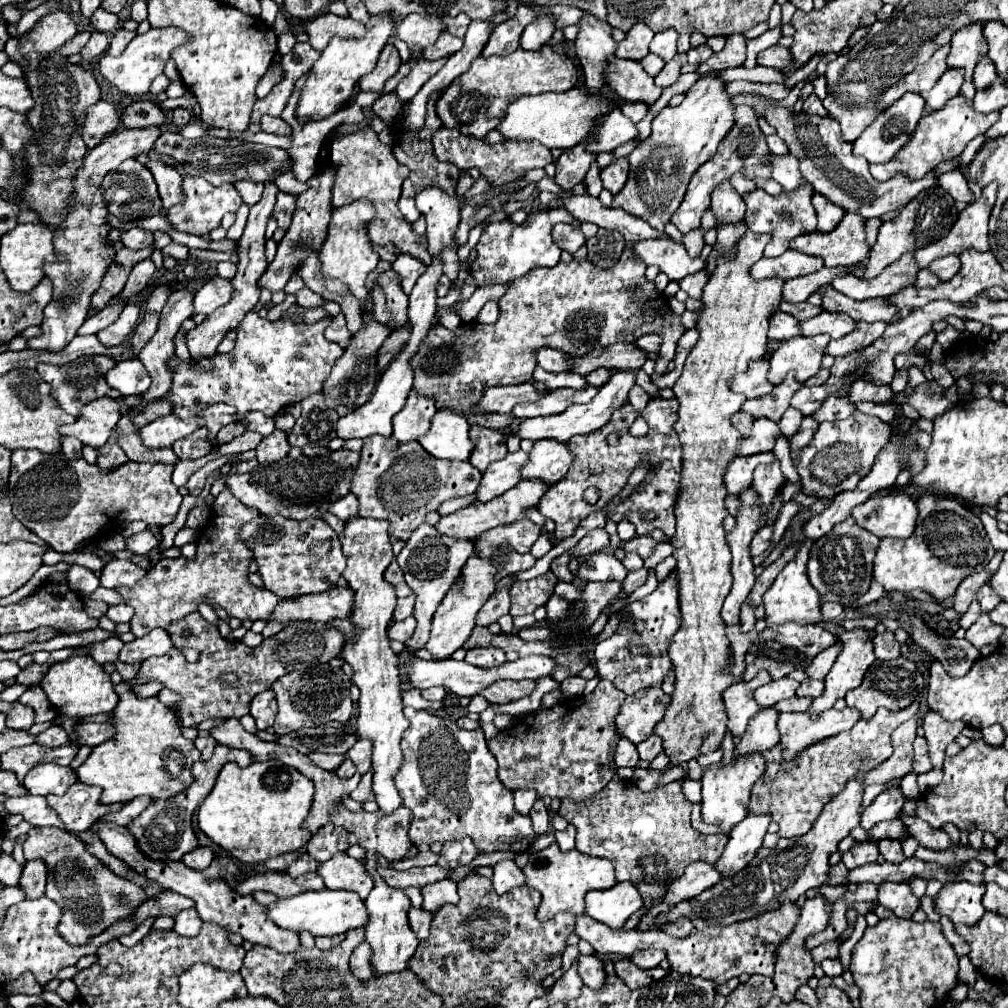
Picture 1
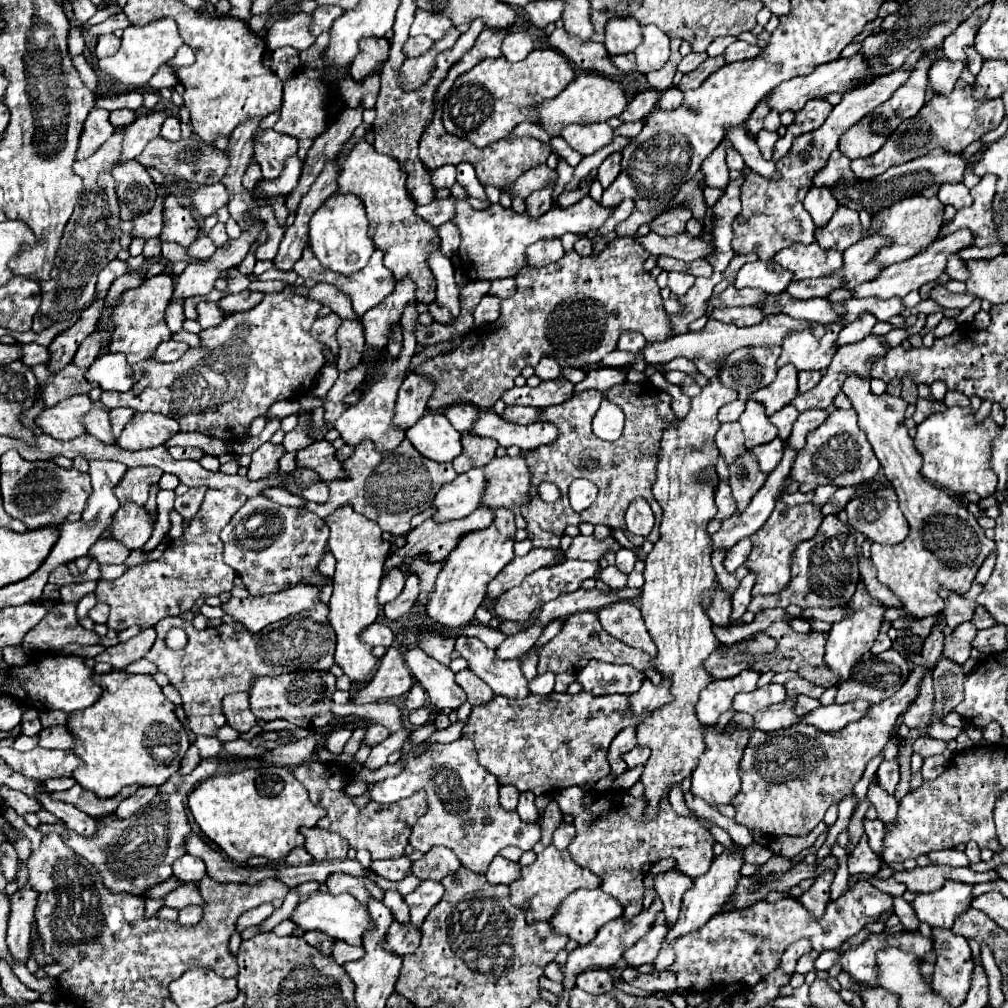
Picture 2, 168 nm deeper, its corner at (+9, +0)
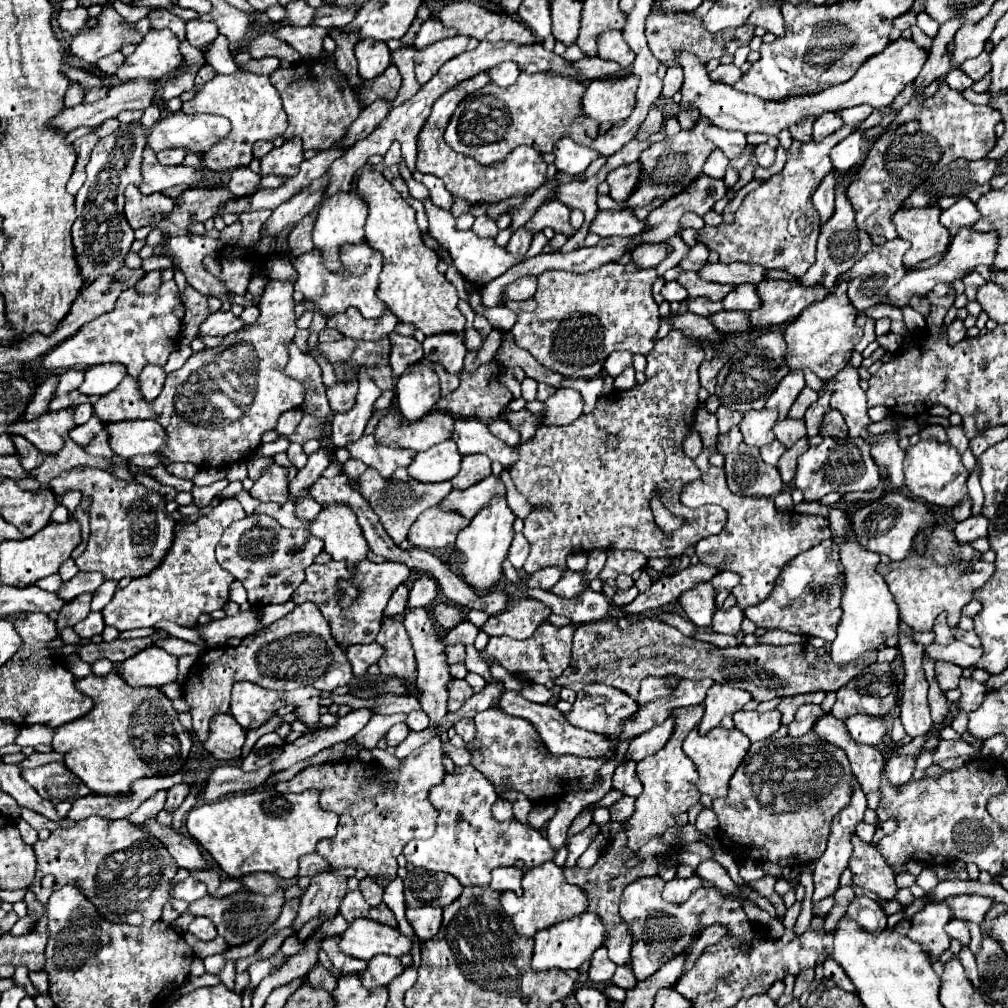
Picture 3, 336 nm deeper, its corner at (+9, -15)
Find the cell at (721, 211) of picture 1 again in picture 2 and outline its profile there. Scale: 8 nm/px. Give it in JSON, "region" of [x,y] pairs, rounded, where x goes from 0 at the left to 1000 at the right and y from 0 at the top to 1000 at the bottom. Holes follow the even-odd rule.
{"region":[[[714,142],[696,164],[696,170],[700,172],[700,184],[702,186],[714,186],[718,188],[724,182],[722,176],[722,164],[720,164],[720,144]]]}

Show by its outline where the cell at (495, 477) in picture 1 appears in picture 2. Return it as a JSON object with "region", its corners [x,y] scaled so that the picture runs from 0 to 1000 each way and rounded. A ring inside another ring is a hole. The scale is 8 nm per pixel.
{"region":[[[466,465],[460,471],[454,471],[448,479],[440,481],[435,491],[431,493],[431,511],[429,515],[433,519],[464,513],[468,507],[474,505],[480,491],[480,467],[478,465]]]}

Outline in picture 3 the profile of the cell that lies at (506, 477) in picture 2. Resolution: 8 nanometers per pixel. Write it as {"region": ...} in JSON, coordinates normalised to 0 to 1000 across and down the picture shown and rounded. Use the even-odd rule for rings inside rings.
{"region":[[[486,470],[482,476],[474,478],[468,484],[448,486],[437,502],[452,504],[452,508],[456,508],[458,512],[464,512],[468,516],[488,494],[500,494],[500,492],[502,492],[500,478],[496,476],[496,472]]]}

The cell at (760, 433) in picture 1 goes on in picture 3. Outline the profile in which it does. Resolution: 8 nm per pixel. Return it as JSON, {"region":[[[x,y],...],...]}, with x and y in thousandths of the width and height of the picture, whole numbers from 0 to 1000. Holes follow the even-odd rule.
{"region":[[[762,405],[740,409],[738,417],[734,421],[734,429],[738,433],[738,438],[742,442],[750,442],[750,444],[766,440],[768,438],[766,423],[770,421],[770,415],[772,415],[770,407],[762,407]]]}

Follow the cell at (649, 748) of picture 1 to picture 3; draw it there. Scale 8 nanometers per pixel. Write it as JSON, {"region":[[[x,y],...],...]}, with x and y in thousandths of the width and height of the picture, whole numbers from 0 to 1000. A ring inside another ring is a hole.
{"region":[[[623,754],[623,756],[617,756],[611,766],[609,766],[609,780],[613,784],[617,784],[621,790],[633,790],[637,786],[637,776],[631,768],[631,756]]]}

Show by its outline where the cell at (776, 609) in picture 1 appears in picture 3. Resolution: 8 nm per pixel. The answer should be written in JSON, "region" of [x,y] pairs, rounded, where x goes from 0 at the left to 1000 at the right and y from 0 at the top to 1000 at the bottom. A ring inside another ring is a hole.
{"region":[[[694,401],[690,409],[687,425],[696,433],[696,440],[698,440],[694,452],[688,456],[696,472],[677,486],[675,498],[683,504],[692,504],[698,500],[712,500],[722,508],[722,518],[718,526],[712,532],[702,532],[694,536],[690,540],[690,550],[694,558],[700,558],[700,560],[714,560],[716,554],[722,554],[722,560],[718,562],[718,565],[728,565],[736,573],[734,579],[726,585],[734,603],[750,601],[766,589],[770,573],[780,558],[784,558],[794,548],[804,546],[815,536],[825,532],[821,524],[821,514],[802,512],[802,510],[792,510],[792,508],[774,508],[770,506],[766,494],[738,494],[738,492],[726,490],[720,482],[718,466],[708,464],[702,458],[712,440],[712,423],[710,423],[710,413],[704,411],[698,401]]]}

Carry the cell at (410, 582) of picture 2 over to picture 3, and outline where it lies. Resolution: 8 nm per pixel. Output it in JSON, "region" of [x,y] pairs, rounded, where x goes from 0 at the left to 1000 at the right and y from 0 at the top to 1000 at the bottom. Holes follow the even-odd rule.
{"region":[[[417,571],[411,579],[409,579],[409,585],[407,585],[407,593],[405,593],[405,599],[415,603],[415,601],[425,601],[435,589],[435,583],[433,583],[433,577],[427,573],[427,571]]]}

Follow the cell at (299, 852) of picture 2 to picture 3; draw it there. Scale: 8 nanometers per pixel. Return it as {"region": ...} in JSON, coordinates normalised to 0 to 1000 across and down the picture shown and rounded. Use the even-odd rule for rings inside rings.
{"region":[[[304,847],[304,849],[300,849],[298,851],[298,863],[296,863],[296,869],[312,869],[313,865],[317,865],[317,863],[321,863],[321,861],[325,861],[327,857],[317,849],[317,847]]]}

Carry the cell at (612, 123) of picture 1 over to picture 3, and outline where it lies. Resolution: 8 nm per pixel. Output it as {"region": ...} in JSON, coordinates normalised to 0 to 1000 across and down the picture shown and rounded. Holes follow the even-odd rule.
{"region":[[[558,137],[550,143],[550,149],[552,153],[552,167],[556,171],[562,171],[562,173],[573,173],[573,171],[579,171],[595,153],[583,145],[575,145],[571,143],[569,139],[565,137]]]}

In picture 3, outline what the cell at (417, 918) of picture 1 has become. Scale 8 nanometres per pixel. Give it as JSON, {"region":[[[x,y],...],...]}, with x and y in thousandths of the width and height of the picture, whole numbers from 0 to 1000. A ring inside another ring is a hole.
{"region":[[[373,948],[365,954],[365,960],[361,964],[357,964],[357,970],[363,980],[373,980],[373,978],[387,976],[399,964],[401,964],[401,958],[399,958],[397,950]]]}

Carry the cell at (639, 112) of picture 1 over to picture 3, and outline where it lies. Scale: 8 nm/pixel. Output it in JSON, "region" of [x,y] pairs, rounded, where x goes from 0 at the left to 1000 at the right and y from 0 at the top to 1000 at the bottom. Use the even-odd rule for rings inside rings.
{"region":[[[645,107],[641,119],[637,121],[633,133],[631,133],[631,139],[641,139],[645,133],[649,131],[655,131],[657,129],[657,123],[659,123],[659,117],[657,117],[657,111],[653,107]]]}

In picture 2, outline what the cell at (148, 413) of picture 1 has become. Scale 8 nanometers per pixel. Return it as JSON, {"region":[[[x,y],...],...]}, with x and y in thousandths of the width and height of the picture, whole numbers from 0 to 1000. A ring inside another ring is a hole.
{"region":[[[119,404],[119,406],[111,406],[111,408],[109,408],[111,434],[119,434],[119,430],[121,430],[121,426],[123,426],[123,422],[129,418],[129,414],[131,414],[133,410],[135,410],[133,406],[123,406],[123,404]]]}

